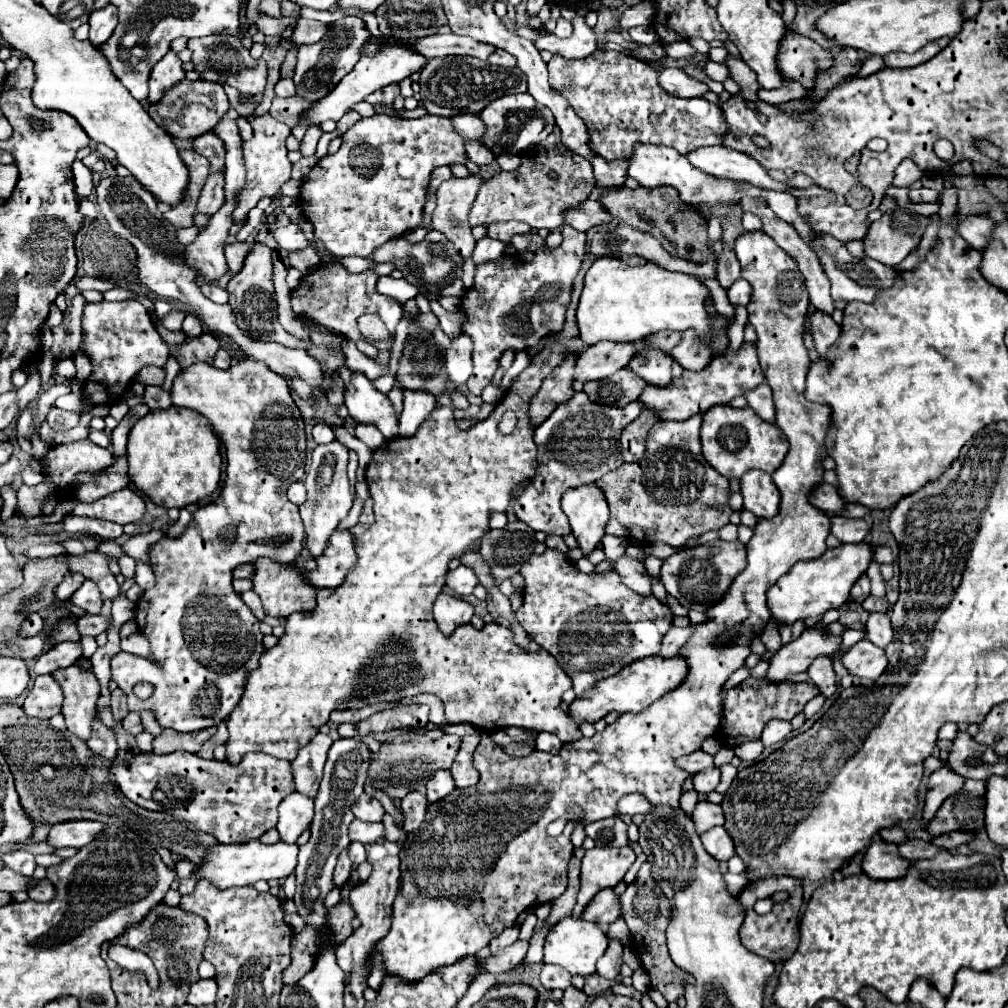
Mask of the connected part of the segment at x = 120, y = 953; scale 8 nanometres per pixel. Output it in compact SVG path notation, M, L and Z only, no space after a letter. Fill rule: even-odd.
M111 944L109 946L109 958L113 962L117 962L127 972L143 972L147 976L147 982L151 988L153 990L158 988L159 976L147 954L133 950L133 948L127 948L127 946Z

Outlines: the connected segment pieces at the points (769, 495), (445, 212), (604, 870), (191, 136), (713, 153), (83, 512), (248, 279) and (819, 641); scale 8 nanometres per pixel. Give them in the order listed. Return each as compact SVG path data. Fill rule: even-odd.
M747 472L741 478L741 496L743 508L753 512L761 520L769 520L779 512L781 494L773 484L771 476L765 472Z
M481 176L453 178L437 188L437 208L433 212L433 228L443 232L455 244L455 250L463 258L471 256L475 248L467 212L477 196L481 182L483 182Z
M629 846L587 850L581 864L581 890L573 908L573 916L581 918L583 910L599 890L615 888L633 862L635 852Z
M181 80L157 104L149 104L149 116L173 138L177 140L195 140L197 136L203 136L209 132L221 116L229 110L227 96L223 92L223 86L217 82L207 82L207 80Z
M709 146L709 148L697 148L687 154L689 162L715 176L715 178L729 178L729 180L745 180L759 188L775 190L775 192L791 192L793 188L787 182L773 180L753 156L745 156L745 152L737 152L725 146Z
M123 488L99 498L95 504L77 504L72 513L77 516L91 516L91 518L95 516L117 524L129 524L129 522L139 522L143 518L145 500L137 492Z
M255 242L253 248L249 250L243 268L239 270L239 274L235 274L229 284L227 284L227 292L229 292L229 304L233 306L235 314L237 314L237 324L243 332L247 334L255 334L257 338L267 338L275 328L273 328L273 320L277 320L277 302L273 300L273 260L271 260L271 250L261 244Z
M807 628L797 640L781 646L769 660L767 680L785 682L789 676L805 672L817 656L831 656L841 644L841 638L827 636L823 628Z

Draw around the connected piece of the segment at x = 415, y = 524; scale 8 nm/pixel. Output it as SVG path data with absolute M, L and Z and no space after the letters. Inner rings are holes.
M549 338L549 342L541 348L541 352L533 356L531 366L527 370L523 370L513 380L511 388L507 388L507 392L495 404L495 410L491 412L491 416L487 420L475 424L469 430L459 430L455 426L455 422L451 422L451 418L449 418L449 408L439 406L439 408L435 408L427 416L427 420L421 424L421 428L419 428L419 432L415 436L411 436L411 438L401 438L399 436L395 440L389 440L387 444L383 444L379 450L373 452L373 460L367 466L365 478L367 478L369 492L371 492L371 498L373 498L375 522L367 528L367 532L363 532L361 536L355 538L357 564L351 568L351 572L347 574L347 578L345 578L345 582L341 586L331 588L331 590L329 588L317 590L317 606L313 610L309 610L309 612L295 612L293 616L287 618L287 622L285 622L285 634L279 638L279 642L273 648L269 648L269 650L263 652L263 656L259 660L259 668L249 674L249 680L245 684L245 692L243 692L237 708L227 718L229 740L227 740L225 748L227 748L227 760L231 764L237 764L245 756L245 752L265 752L265 754L271 754L275 758L293 762L295 756L297 756L297 752L303 748L303 744L307 744L319 732L319 728L329 720L331 710L345 708L349 700L359 700L359 698L379 698L381 702L383 700L399 700L403 696L419 694L419 690L435 694L443 702L445 716L453 724L467 722L467 724L475 726L481 732L497 732L497 730L503 730L503 728L509 728L509 726L521 726L521 728L531 728L531 730L537 730L537 732L541 732L541 730L553 732L553 734L559 736L561 742L573 742L573 740L579 740L583 736L581 730L577 728L577 724L573 724L573 720L569 720L569 714L563 708L559 708L563 692L571 688L571 680L569 680L569 676L565 676L565 672L561 672L557 660L553 660L553 656L549 656L549 652L545 652L543 648L535 648L533 652L517 648L517 644L513 644L513 632L509 632L509 628L501 628L495 622L485 624L481 630L477 630L471 623L464 624L456 628L452 636L445 636L437 628L437 622L433 620L433 612L431 612L433 600L443 590L445 576L449 572L449 562L453 558L459 558L467 550L477 550L477 544L481 544L481 536L485 536L485 532L491 530L489 528L489 514L491 512L505 512L509 508L509 504L511 504L515 488L535 476L535 470L537 470L537 448L535 448L535 442L533 442L533 424L529 420L529 400L537 394L543 378L547 374L551 374L551 370L555 366L559 366L563 362L563 358L565 358L563 342L559 338ZM507 410L511 410L511 412L517 414L517 426L515 426L515 430L511 434L499 432L499 422L501 422L501 418L503 418L503 414Z

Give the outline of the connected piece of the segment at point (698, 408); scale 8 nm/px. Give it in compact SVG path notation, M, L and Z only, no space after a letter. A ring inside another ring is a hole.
M743 342L739 350L727 348L721 356L711 358L711 362L701 370L685 368L679 378L673 378L673 384L669 384L669 388L653 388L653 384L647 384L639 398L645 408L657 410L661 420L687 420L695 414L705 414L717 404L729 404L733 398L751 392L763 382L765 374L759 366L755 346L751 342Z

